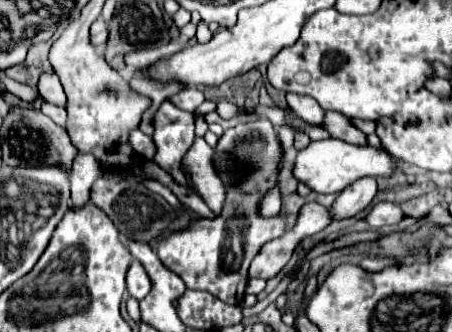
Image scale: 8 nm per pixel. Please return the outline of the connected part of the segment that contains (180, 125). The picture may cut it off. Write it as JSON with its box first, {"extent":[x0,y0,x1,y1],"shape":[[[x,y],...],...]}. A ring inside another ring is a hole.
{"extent":[154,101,194,185],"shape":[[[166,101],[154,115],[154,129],[154,163],[168,171],[176,183],[186,185],[188,181],[180,171],[180,161],[194,143],[194,115]]]}

